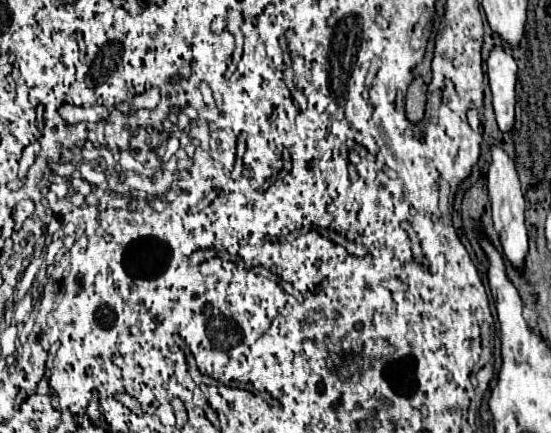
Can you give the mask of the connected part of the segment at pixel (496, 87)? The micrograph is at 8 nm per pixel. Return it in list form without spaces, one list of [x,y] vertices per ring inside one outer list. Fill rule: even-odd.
[[[494,47],[488,59],[488,79],[494,99],[496,123],[502,133],[510,133],[514,127],[516,107],[516,63],[502,47]]]

